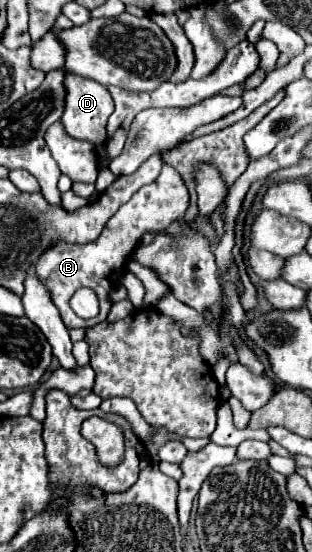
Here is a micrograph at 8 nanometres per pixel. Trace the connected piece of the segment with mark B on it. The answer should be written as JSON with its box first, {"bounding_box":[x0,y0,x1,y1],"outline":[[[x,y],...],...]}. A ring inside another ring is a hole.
{"bounding_box":[35,164,189,330],"outline":[[[165,164],[159,178],[153,184],[147,184],[141,190],[137,190],[133,194],[133,198],[115,212],[115,216],[105,224],[101,236],[95,242],[89,242],[89,244],[59,242],[57,246],[53,246],[45,254],[41,254],[41,258],[35,264],[37,278],[43,286],[47,286],[47,290],[53,298],[53,304],[61,310],[61,320],[67,324],[69,330],[71,328],[89,328],[89,326],[95,326],[95,324],[105,321],[111,309],[109,294],[119,284],[121,276],[125,274],[127,262],[129,262],[131,254],[135,252],[143,234],[165,230],[173,220],[181,218],[187,208],[189,208],[189,190],[187,190],[181,174],[177,174],[177,170],[173,170],[173,166]],[[83,286],[95,290],[95,294],[101,302],[99,314],[89,320],[79,318],[69,306],[69,300],[75,294],[75,290],[79,290]]]}

